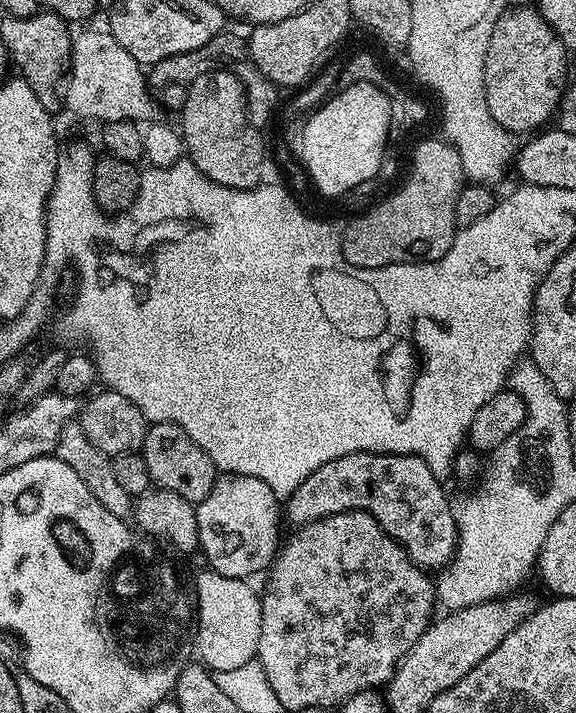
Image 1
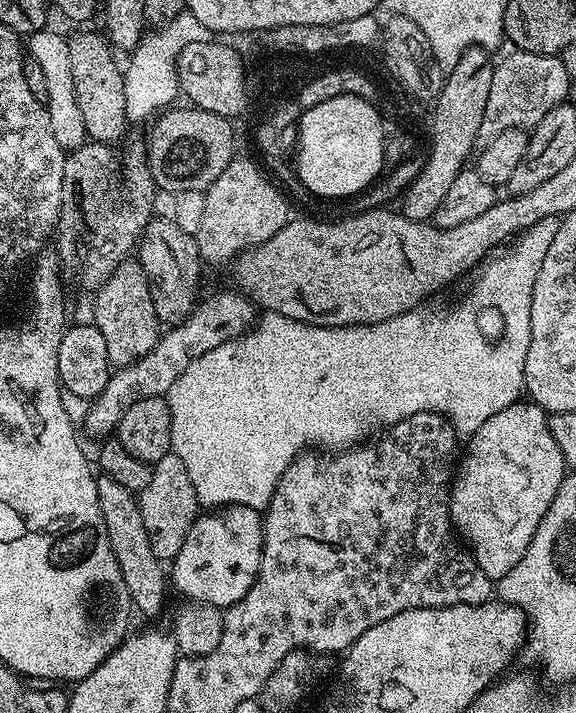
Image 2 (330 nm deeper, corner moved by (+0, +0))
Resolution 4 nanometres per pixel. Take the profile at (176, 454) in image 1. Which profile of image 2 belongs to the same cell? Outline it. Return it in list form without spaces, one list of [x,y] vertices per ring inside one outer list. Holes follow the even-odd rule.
[[[169,454],[153,464],[150,483],[138,494],[138,499],[142,523],[150,537],[150,550],[154,550],[162,562],[175,560],[178,550],[182,550],[182,542],[186,542],[186,534],[190,534],[190,526],[194,526],[196,517],[202,512],[202,505],[194,494],[194,482],[190,482],[190,473],[182,458]]]

